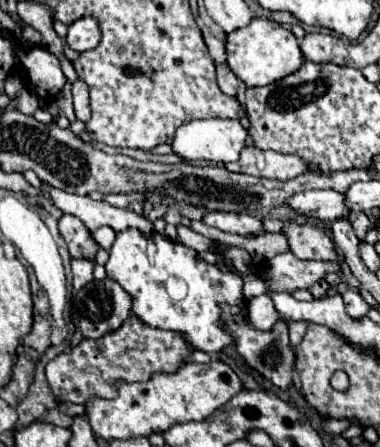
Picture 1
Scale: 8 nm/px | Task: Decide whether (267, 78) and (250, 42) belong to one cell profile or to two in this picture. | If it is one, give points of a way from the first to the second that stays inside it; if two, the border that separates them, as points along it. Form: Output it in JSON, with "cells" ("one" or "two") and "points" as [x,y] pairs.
{"cells":"one","points":[[259,62]]}

